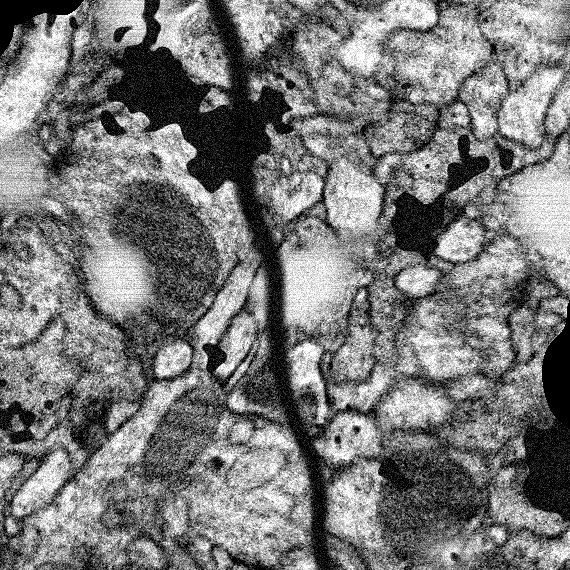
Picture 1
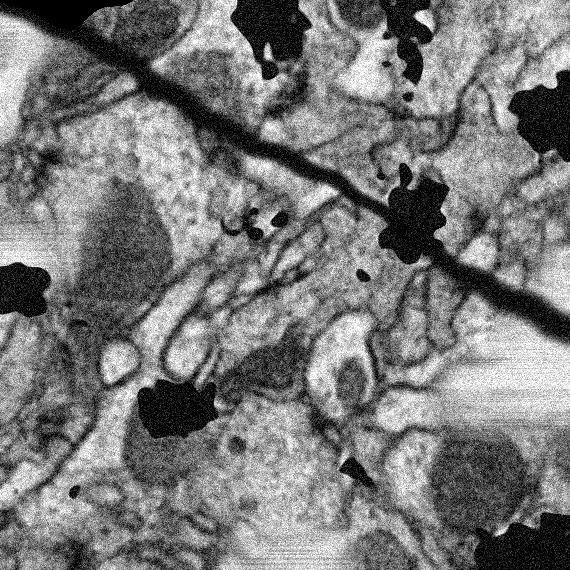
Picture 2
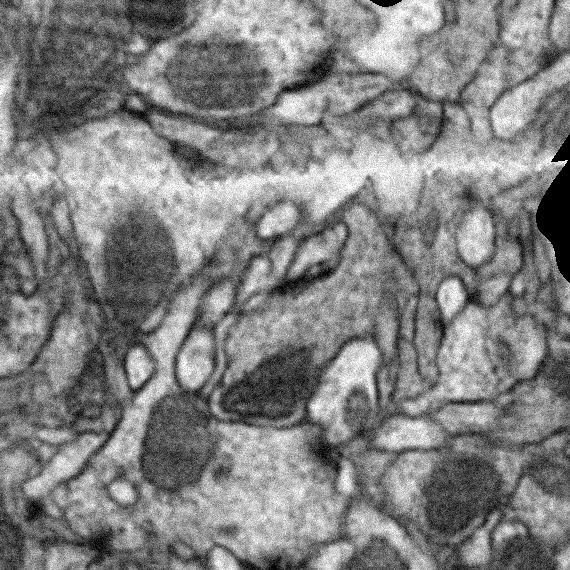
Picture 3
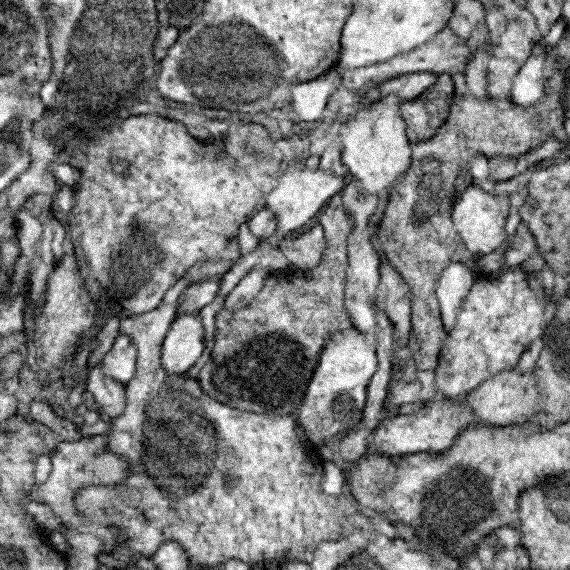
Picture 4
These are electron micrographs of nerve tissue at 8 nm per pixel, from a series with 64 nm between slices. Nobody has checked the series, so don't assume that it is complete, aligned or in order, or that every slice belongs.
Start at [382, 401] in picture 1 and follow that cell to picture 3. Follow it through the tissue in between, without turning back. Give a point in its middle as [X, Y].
[461, 418]

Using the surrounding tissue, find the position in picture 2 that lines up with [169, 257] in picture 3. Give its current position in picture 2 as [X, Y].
[162, 254]

